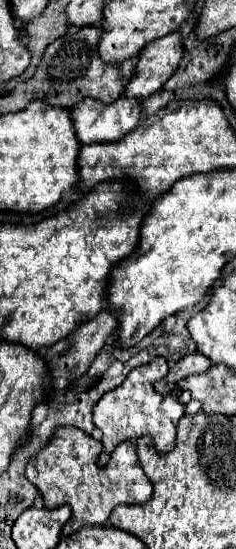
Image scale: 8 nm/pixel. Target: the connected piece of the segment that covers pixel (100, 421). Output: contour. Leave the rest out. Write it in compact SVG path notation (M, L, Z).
M163 356L153 358L149 364L133 368L121 386L103 394L103 398L93 408L93 422L103 432L103 452L99 454L97 466L105 466L111 458L111 452L125 440L137 440L141 436L151 436L155 450L161 454L173 450L175 446L175 426L185 414L185 406L177 396L161 396L155 392L153 382L165 378L169 372L167 360Z

